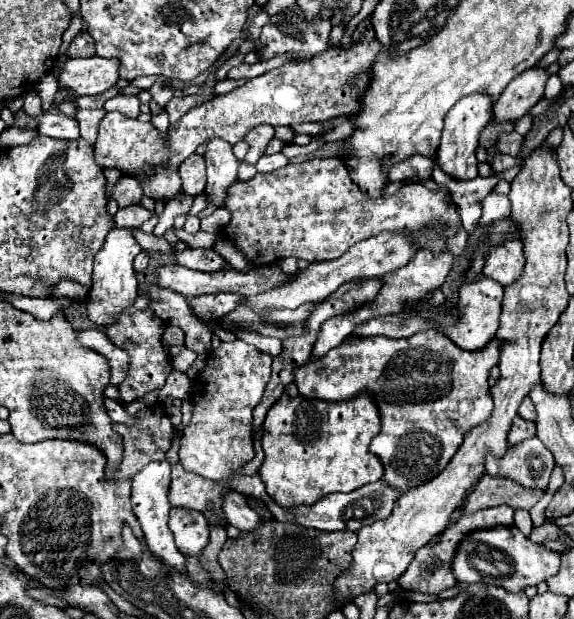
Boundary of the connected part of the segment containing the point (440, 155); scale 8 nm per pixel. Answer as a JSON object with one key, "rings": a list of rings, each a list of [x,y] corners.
{"rings":[[[469,94],[461,98],[447,114],[445,128],[441,136],[441,144],[437,148],[437,164],[443,168],[445,174],[457,180],[471,180],[477,176],[477,158],[475,150],[479,146],[479,134],[491,120],[491,106],[493,100],[487,94]]]}

